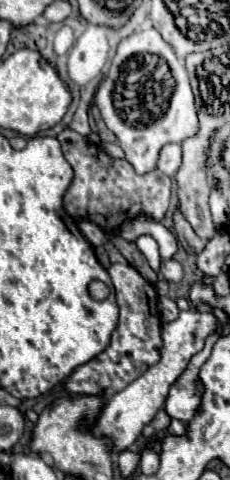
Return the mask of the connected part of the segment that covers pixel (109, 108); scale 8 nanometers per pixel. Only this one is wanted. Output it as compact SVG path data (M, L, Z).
M155 29L133 33L117 45L117 53L111 61L109 73L101 81L101 85L95 93L95 105L99 107L105 125L115 133L119 147L125 151L125 159L141 175L149 173L157 167L159 149L163 145L181 143L187 137L193 137L197 133L197 125L199 125L193 91L189 85L185 65L175 57L173 49L163 41L163 37Z

